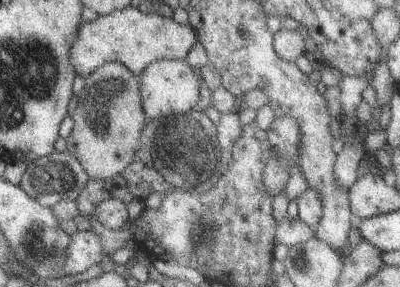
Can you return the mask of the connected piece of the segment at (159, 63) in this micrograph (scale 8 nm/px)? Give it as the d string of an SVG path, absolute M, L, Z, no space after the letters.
M160 59L151 62L138 75L138 92L141 107L147 120L168 115L183 115L194 109L199 93L197 70L187 65L184 60Z

